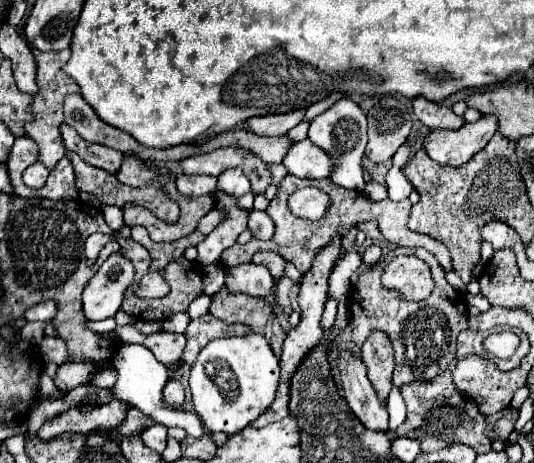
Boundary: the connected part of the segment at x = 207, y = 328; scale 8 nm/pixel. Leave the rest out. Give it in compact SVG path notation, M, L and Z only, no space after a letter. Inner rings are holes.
M210 313L197 319L192 319L185 330L187 342L182 359L184 363L192 366L200 352L200 346L203 348L208 342L225 336L247 335L250 331L251 329L247 325L228 325L223 321L216 319Z

